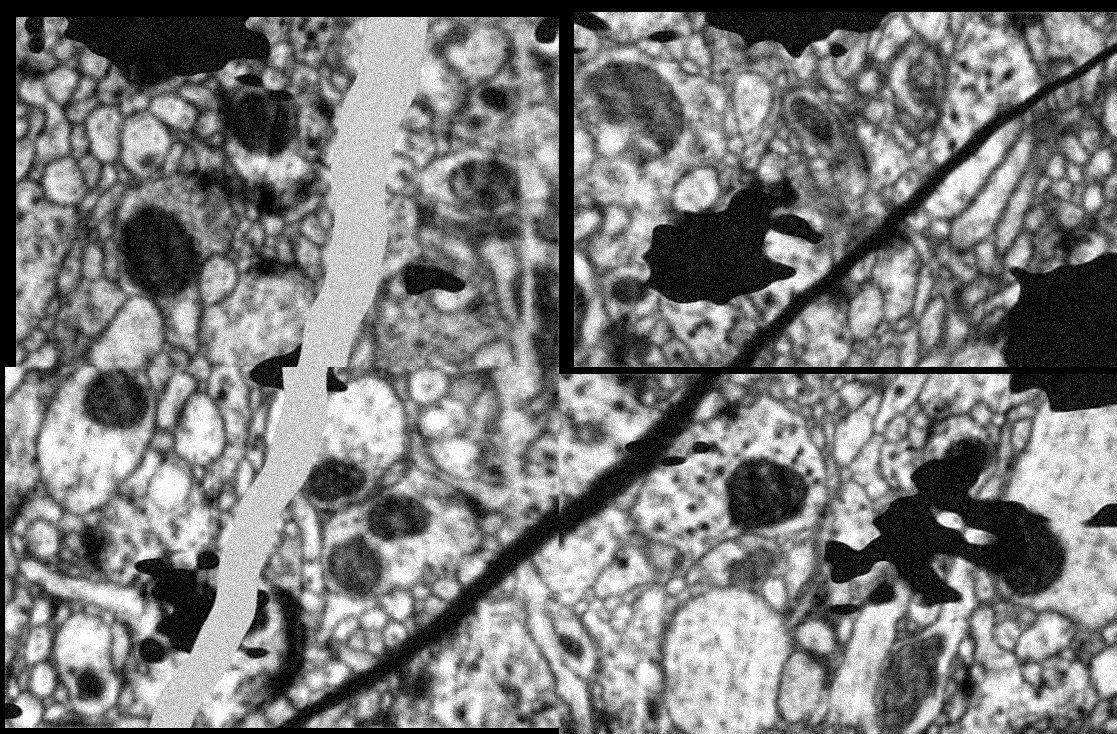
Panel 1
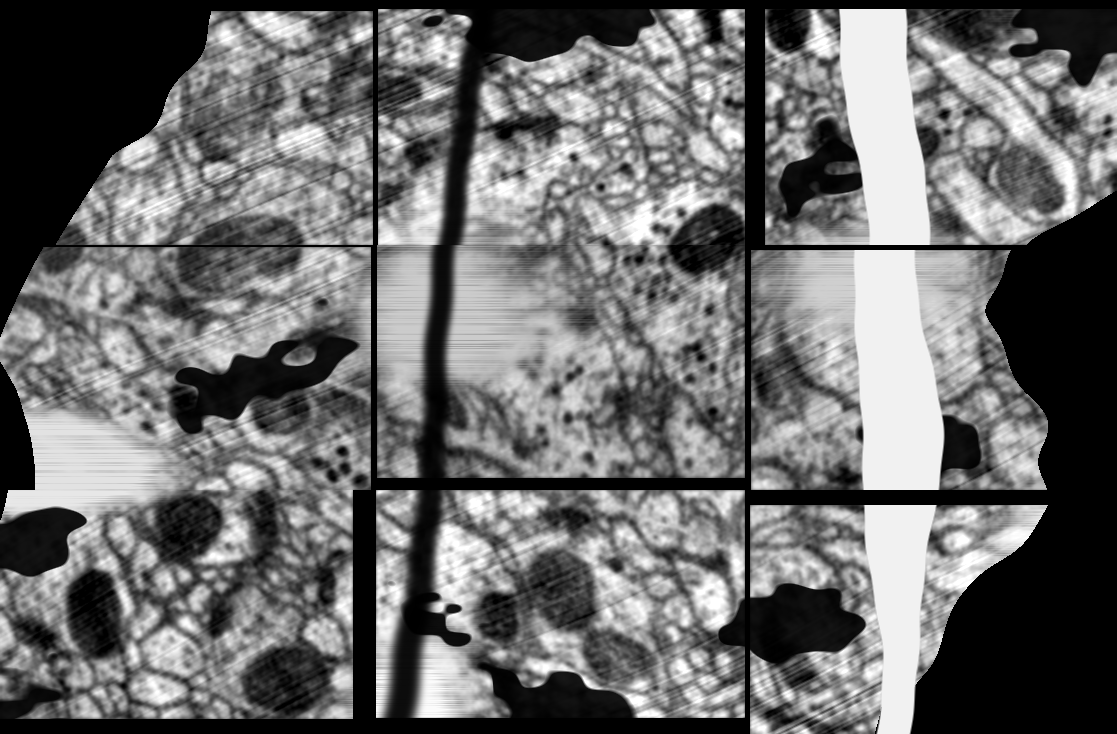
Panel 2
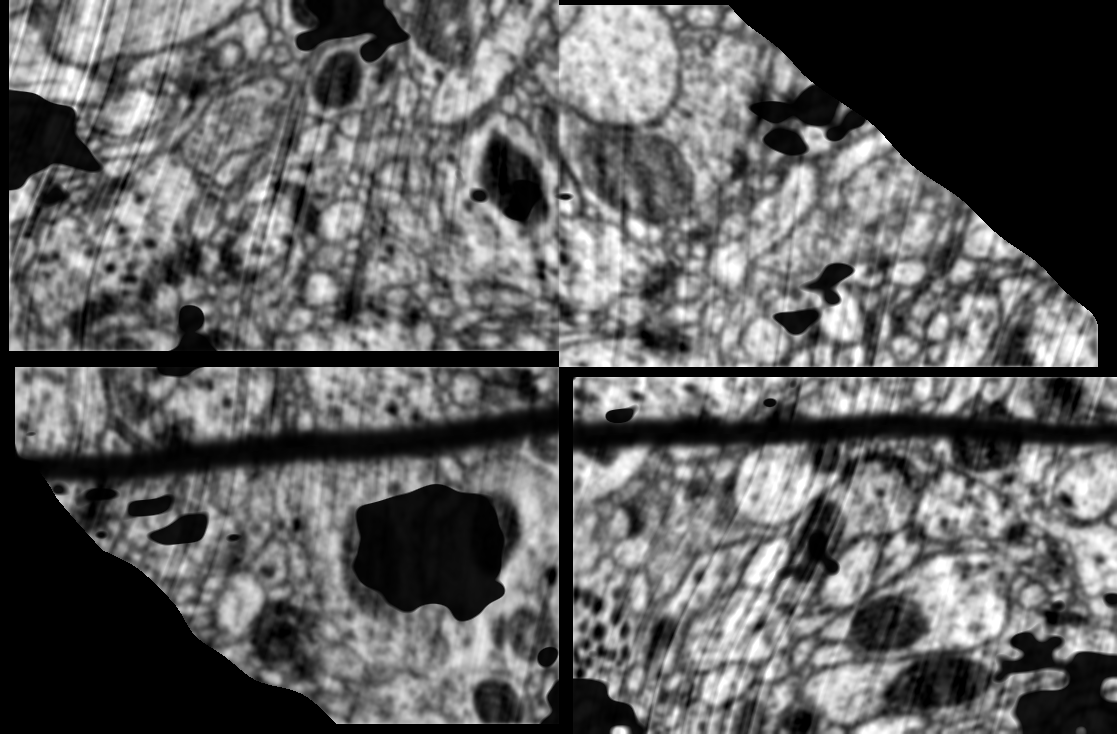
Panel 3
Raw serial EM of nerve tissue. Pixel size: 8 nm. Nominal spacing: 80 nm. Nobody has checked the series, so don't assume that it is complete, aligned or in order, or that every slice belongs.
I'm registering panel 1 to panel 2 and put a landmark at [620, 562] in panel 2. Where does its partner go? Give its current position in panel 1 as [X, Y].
[456, 560]

